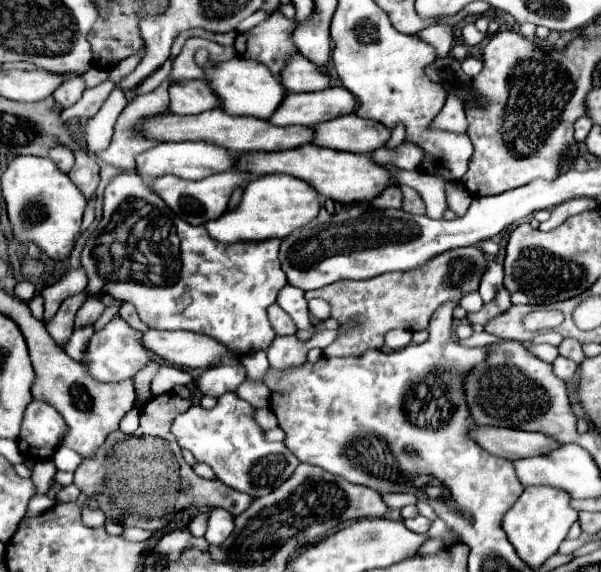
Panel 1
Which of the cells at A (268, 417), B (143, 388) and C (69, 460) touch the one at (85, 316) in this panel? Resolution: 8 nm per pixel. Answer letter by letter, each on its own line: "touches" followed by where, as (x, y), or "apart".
A: apart
B: apart
C: apart

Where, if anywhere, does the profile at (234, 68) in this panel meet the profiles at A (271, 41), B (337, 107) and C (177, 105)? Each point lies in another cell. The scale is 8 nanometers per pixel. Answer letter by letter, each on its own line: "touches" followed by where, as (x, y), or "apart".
A: touches (260, 63)
B: touches (279, 105)
C: touches (214, 92)

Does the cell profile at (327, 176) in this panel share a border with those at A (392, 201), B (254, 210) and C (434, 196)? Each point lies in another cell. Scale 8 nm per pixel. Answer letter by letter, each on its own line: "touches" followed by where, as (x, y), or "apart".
A: touches (382, 192)
B: touches (297, 178)
C: touches (391, 173)

